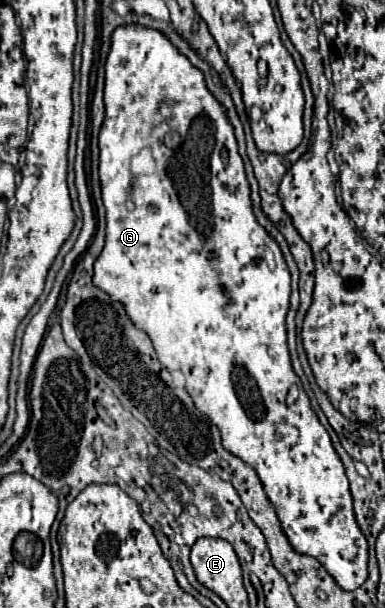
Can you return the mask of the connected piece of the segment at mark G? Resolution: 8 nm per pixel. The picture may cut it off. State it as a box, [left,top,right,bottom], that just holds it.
[93,24,369,592]

